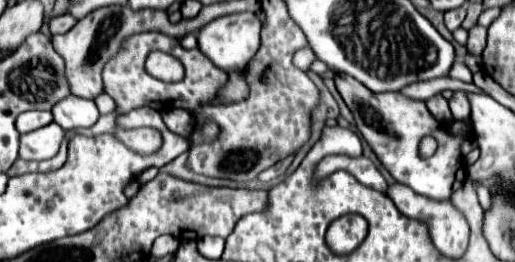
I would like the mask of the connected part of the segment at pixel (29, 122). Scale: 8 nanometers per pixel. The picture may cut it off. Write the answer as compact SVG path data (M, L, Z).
M25 111L17 117L17 129L19 133L29 133L39 127L45 127L53 121L51 111Z

